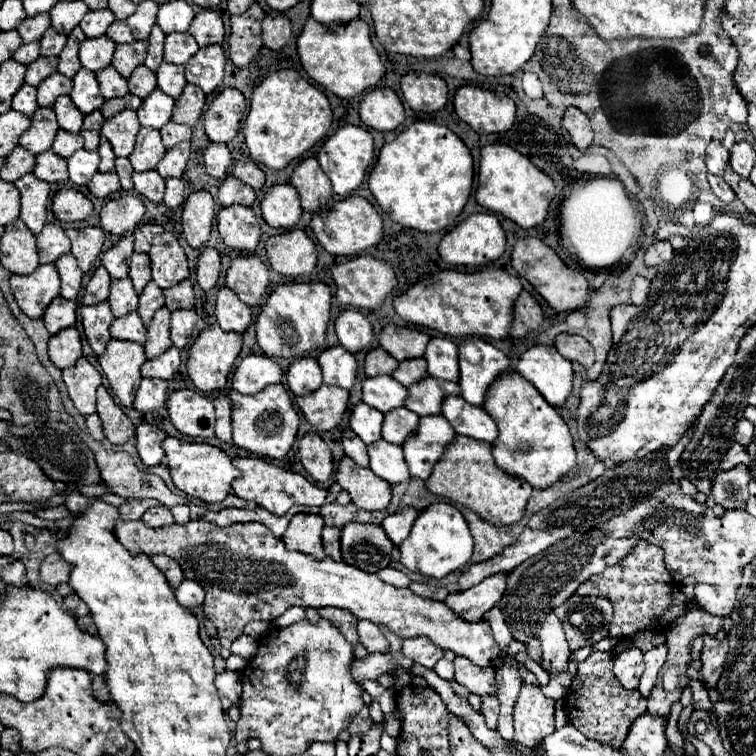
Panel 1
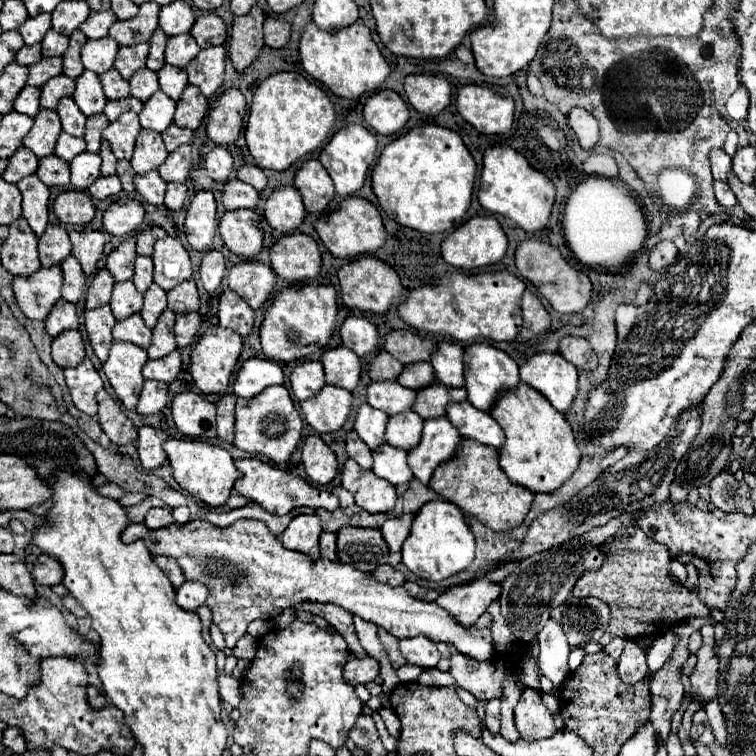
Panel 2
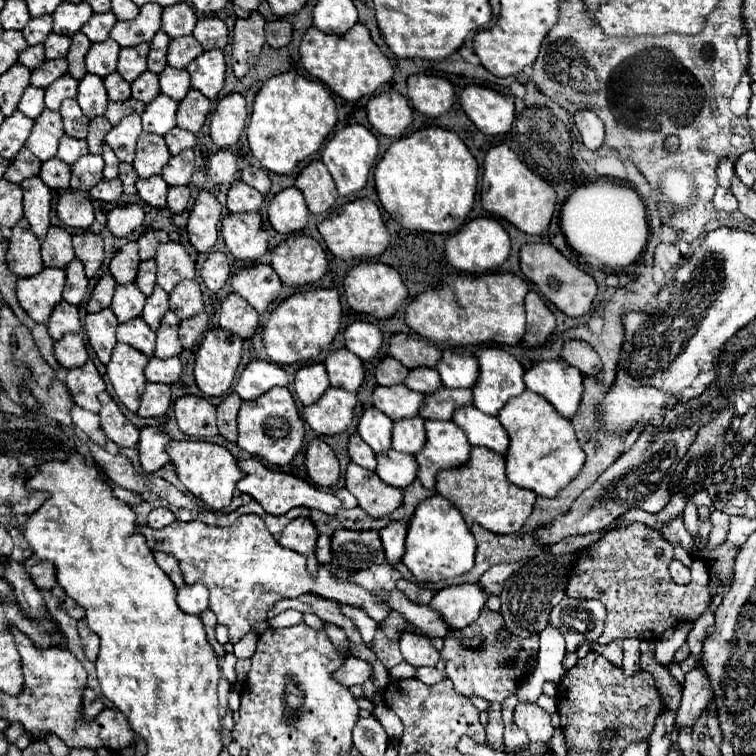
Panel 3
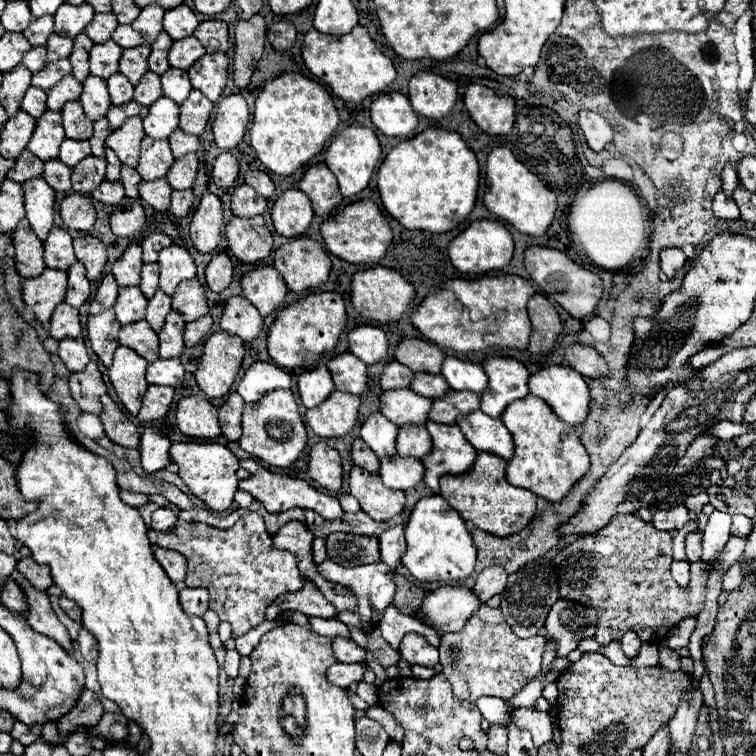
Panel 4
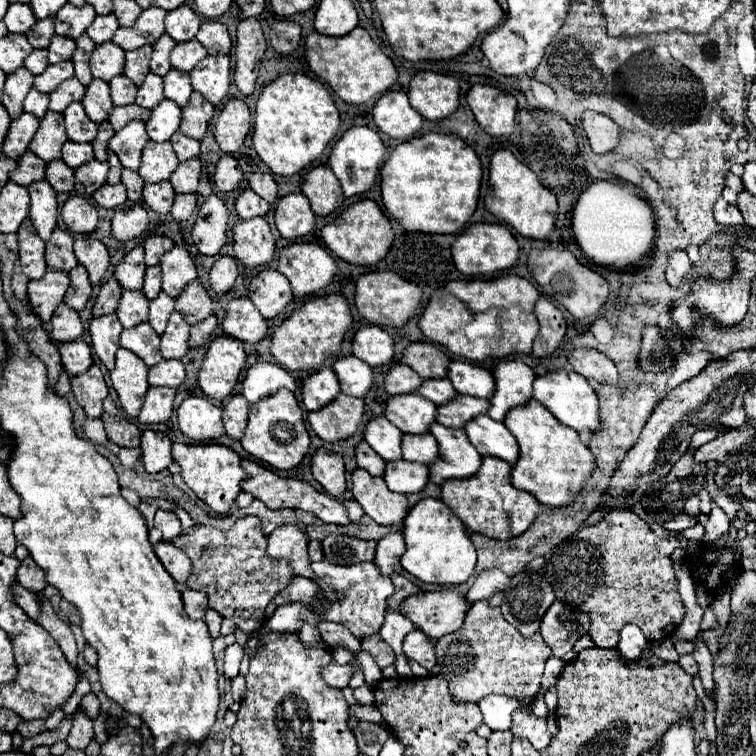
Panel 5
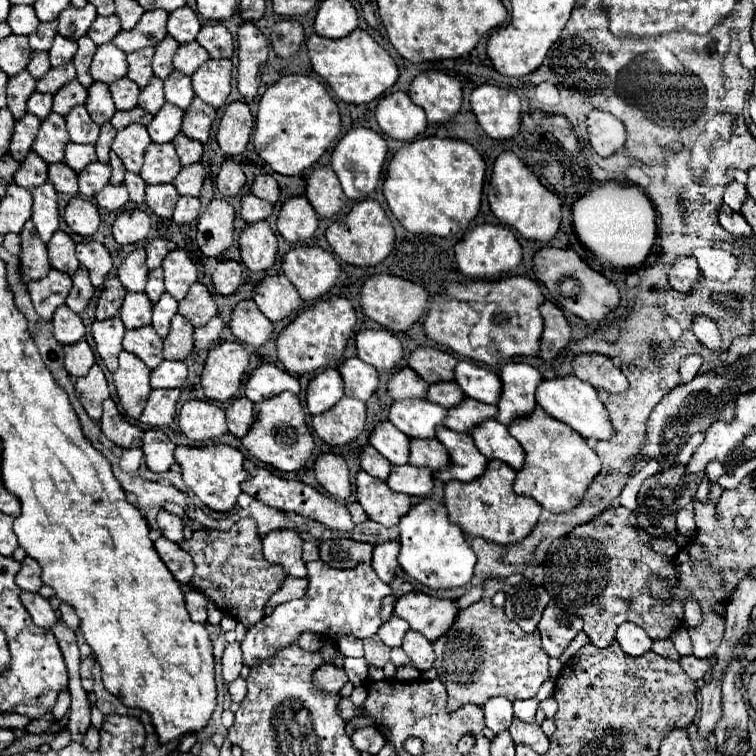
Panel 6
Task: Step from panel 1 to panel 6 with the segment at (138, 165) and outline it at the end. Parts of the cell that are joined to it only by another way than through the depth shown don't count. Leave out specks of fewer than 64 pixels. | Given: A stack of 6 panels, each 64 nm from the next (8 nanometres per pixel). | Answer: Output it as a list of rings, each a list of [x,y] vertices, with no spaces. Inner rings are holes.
[[[150,144],[144,154],[144,166],[140,170],[140,176],[146,180],[146,184],[166,184],[176,178],[182,164],[176,156],[176,150],[172,144]]]

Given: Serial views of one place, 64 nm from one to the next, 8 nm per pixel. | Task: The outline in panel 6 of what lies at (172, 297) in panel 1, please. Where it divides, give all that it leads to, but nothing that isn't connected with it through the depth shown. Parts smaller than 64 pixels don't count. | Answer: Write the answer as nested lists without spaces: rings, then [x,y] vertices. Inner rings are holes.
[[[196,282],[190,286],[186,298],[178,302],[178,314],[182,314],[192,326],[204,326],[212,316],[218,314],[218,308],[208,288]]]

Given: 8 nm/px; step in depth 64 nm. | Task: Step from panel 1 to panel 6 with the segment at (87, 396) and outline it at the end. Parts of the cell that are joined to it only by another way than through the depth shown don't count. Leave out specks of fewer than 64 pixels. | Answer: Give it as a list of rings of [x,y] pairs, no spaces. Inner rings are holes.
[[[92,366],[90,372],[82,378],[76,380],[74,384],[76,394],[80,404],[84,406],[84,410],[88,412],[88,416],[98,422],[102,416],[102,402],[106,398],[110,398],[110,390],[108,390],[108,382],[104,378],[104,372],[100,370],[100,366]]]

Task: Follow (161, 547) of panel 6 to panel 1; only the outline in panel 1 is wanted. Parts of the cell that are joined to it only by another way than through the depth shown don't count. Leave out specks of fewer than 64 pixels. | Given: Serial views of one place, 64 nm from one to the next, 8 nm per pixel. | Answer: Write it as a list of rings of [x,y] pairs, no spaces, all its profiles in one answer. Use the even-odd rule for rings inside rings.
[[[152,556],[152,562],[166,576],[170,588],[180,586],[180,582],[184,580],[184,574],[182,574],[182,568],[176,564],[176,560],[172,560],[168,556]]]

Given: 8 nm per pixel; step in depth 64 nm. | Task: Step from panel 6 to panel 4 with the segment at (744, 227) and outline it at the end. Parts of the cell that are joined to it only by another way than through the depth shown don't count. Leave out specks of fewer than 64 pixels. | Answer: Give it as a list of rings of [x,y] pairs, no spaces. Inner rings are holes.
[[[722,190],[714,196],[714,214],[718,218],[722,218],[722,220],[726,220],[726,218],[740,218],[736,202],[732,200],[732,196],[726,196]]]

